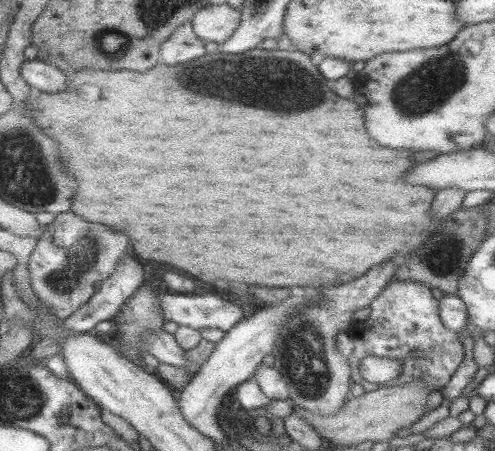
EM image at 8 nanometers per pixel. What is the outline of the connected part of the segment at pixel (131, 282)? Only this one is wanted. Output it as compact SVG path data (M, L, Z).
M131 254L126 256L122 262L119 262L118 269L113 276L103 281L100 290L94 294L89 302L86 302L83 308L76 310L70 318L63 322L66 333L75 332L94 332L95 326L99 322L110 321L117 316L122 310L122 306L140 289L145 280L145 270L143 264L135 258L131 258Z

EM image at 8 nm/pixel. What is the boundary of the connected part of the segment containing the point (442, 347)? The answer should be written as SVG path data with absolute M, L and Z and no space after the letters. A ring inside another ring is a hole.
M414 280L391 281L385 290L370 304L371 316L367 321L356 321L349 336L354 341L354 350L348 357L352 366L352 378L366 391L381 387L394 387L419 379L429 390L442 390L451 380L455 371L465 358L465 346L461 336L447 328L442 318L440 300L433 296L430 286ZM415 349L435 352L429 358L414 358ZM367 356L401 359L404 361L403 372L387 383L372 383L361 373L360 364Z

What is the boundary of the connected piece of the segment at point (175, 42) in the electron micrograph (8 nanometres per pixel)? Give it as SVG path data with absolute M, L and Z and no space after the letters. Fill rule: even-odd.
M187 22L162 45L162 62L181 64L181 62L191 62L199 57L205 57L208 54L205 44L205 40L195 33L194 23Z

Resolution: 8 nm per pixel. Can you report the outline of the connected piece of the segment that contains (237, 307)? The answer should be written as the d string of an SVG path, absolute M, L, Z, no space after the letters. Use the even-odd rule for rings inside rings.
M164 289L158 298L163 317L178 326L190 326L199 330L203 327L220 328L227 332L245 318L241 302L236 299L225 300L219 293L194 295Z

